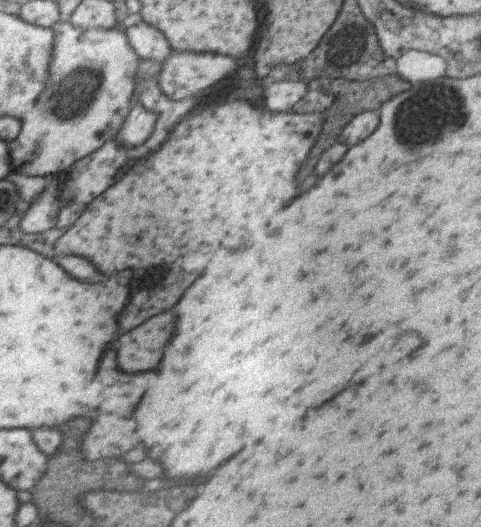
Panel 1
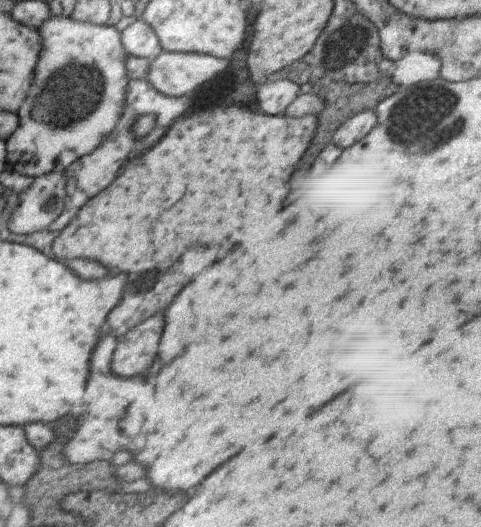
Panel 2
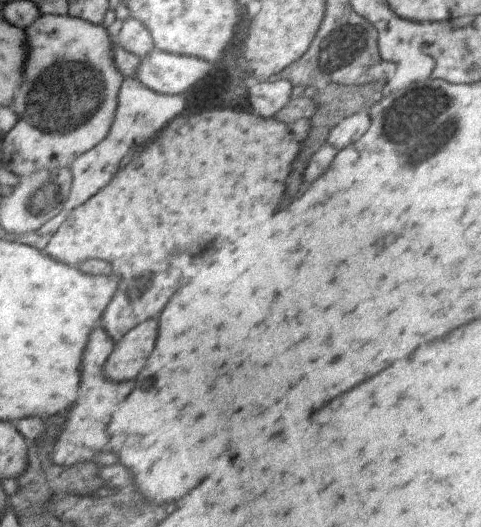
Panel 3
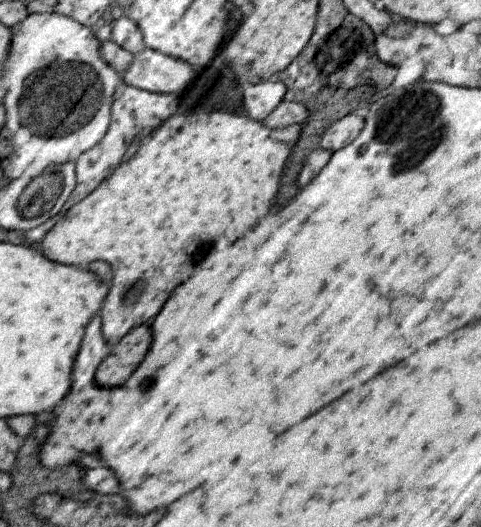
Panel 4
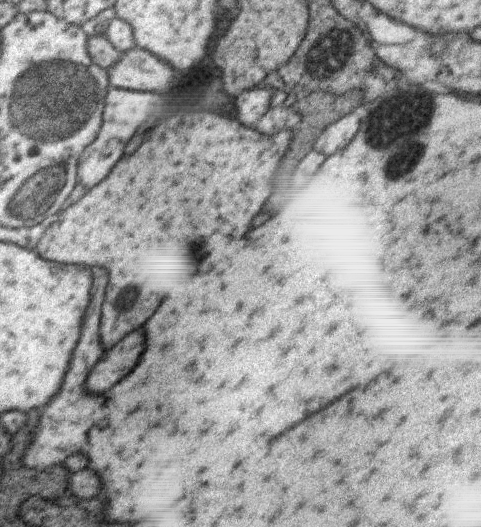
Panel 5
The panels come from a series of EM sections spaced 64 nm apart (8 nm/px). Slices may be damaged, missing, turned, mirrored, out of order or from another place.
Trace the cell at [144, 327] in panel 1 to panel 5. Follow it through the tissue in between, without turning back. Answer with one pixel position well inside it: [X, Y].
[110, 369]

